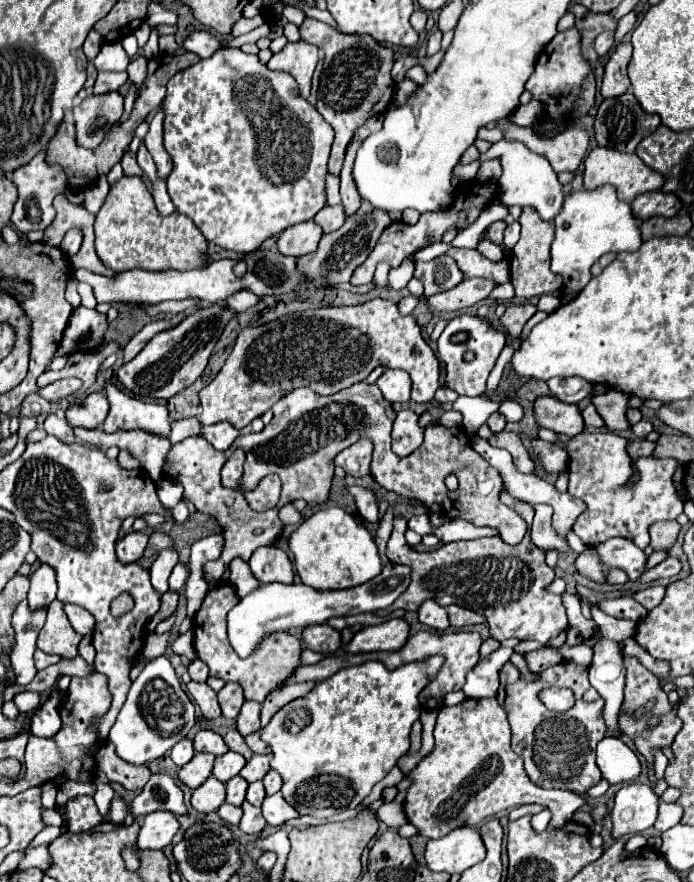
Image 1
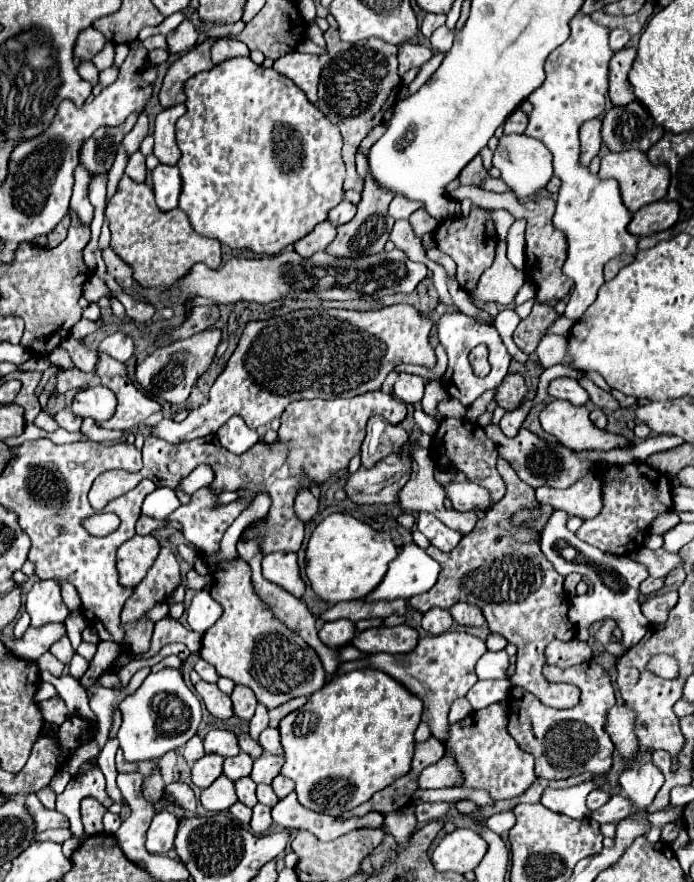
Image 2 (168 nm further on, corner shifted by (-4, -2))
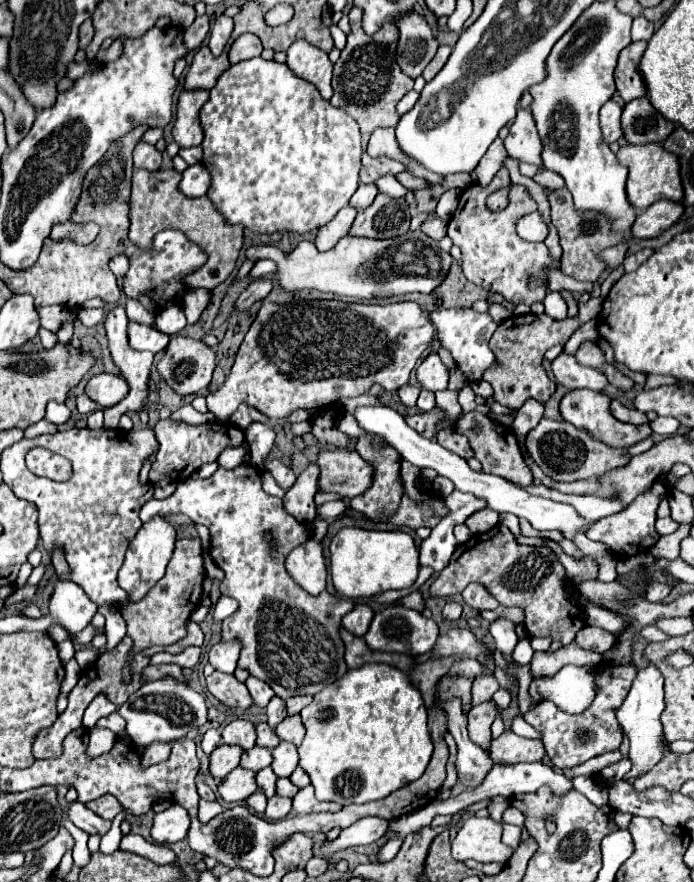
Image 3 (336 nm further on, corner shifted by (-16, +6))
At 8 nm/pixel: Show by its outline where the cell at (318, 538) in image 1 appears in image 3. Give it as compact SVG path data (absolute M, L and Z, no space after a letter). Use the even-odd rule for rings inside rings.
M358 526L340 528L330 542L330 576L338 594L346 598L370 598L378 592L400 590L414 584L418 576L418 548L404 530L364 530Z

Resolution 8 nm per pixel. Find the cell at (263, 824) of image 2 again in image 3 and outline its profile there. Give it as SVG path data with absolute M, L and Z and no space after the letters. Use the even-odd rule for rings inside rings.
M272 796L268 800L268 808L264 812L264 816L268 820L280 820L280 818L286 818L290 814L290 808L292 808L292 798L282 798L282 796Z

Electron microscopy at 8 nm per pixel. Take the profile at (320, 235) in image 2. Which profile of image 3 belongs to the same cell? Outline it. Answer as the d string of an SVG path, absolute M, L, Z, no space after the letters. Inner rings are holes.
M352 206L342 208L326 226L322 226L322 228L318 230L316 248L318 248L320 252L326 252L326 250L334 248L336 242L348 234L354 218L356 218L356 208L352 208Z

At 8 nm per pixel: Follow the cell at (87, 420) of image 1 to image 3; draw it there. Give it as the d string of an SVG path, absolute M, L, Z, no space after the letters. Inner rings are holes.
M98 374L92 376L86 384L86 394L90 400L94 400L98 406L108 408L118 404L128 394L128 384L114 374Z

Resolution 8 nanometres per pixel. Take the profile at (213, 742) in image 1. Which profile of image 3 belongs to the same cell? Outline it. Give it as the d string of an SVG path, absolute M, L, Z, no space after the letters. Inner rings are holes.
M234 720L222 730L222 742L224 744L238 744L244 750L250 750L256 744L256 732L254 724L248 720Z

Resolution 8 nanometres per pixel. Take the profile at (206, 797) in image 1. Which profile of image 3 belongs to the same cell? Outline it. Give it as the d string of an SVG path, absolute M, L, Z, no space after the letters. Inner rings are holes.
M238 766L238 768L232 770L232 772L222 780L222 784L218 786L220 796L222 796L226 802L246 800L250 794L254 794L254 792L258 790L254 776L256 776L256 774L254 774L252 770L246 770L246 768Z

